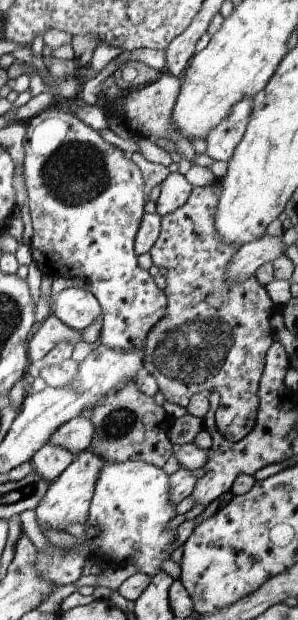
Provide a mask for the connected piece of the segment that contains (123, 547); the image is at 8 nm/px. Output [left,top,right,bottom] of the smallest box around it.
[37,461,177,586]

